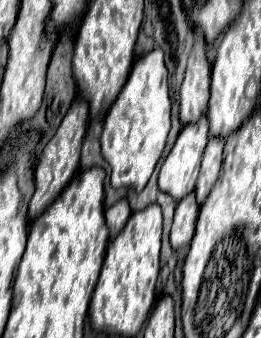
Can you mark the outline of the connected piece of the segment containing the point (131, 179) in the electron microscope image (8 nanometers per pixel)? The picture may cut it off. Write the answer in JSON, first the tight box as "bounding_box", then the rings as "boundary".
{"bounding_box":[101,48,171,192],"boundary":[[[155,48],[133,64],[127,84],[111,106],[101,134],[103,158],[111,164],[113,188],[135,188],[141,192],[149,182],[165,148],[167,134],[171,130],[171,98],[167,84],[167,66],[163,52]]]}

